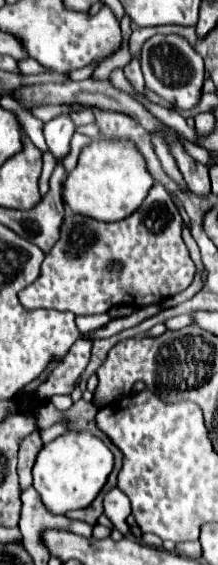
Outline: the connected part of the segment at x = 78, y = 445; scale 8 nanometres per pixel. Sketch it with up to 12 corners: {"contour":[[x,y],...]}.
{"contour":[[87,431],[39,451],[33,487],[51,513],[91,505],[113,453]]}

